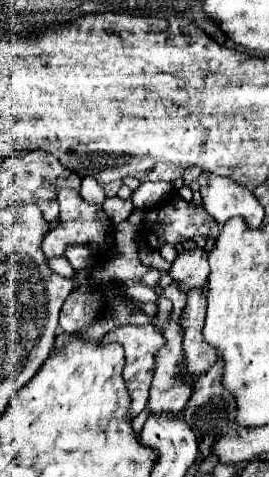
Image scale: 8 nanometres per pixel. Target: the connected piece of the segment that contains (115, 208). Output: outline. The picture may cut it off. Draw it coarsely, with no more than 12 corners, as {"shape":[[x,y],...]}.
{"shape":[[109,197],[103,211],[117,225],[133,213],[133,201]]}

